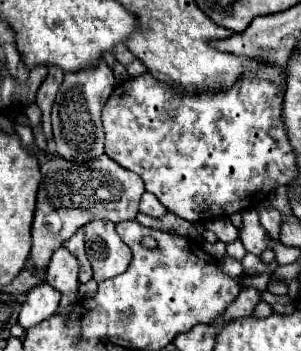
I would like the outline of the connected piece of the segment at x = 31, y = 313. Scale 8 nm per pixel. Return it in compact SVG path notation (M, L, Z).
M48 283L34 287L30 295L26 297L24 307L20 311L20 317L18 317L20 327L24 329L36 327L38 323L42 323L44 319L56 313L58 303L60 303L60 293L54 287L50 287Z

